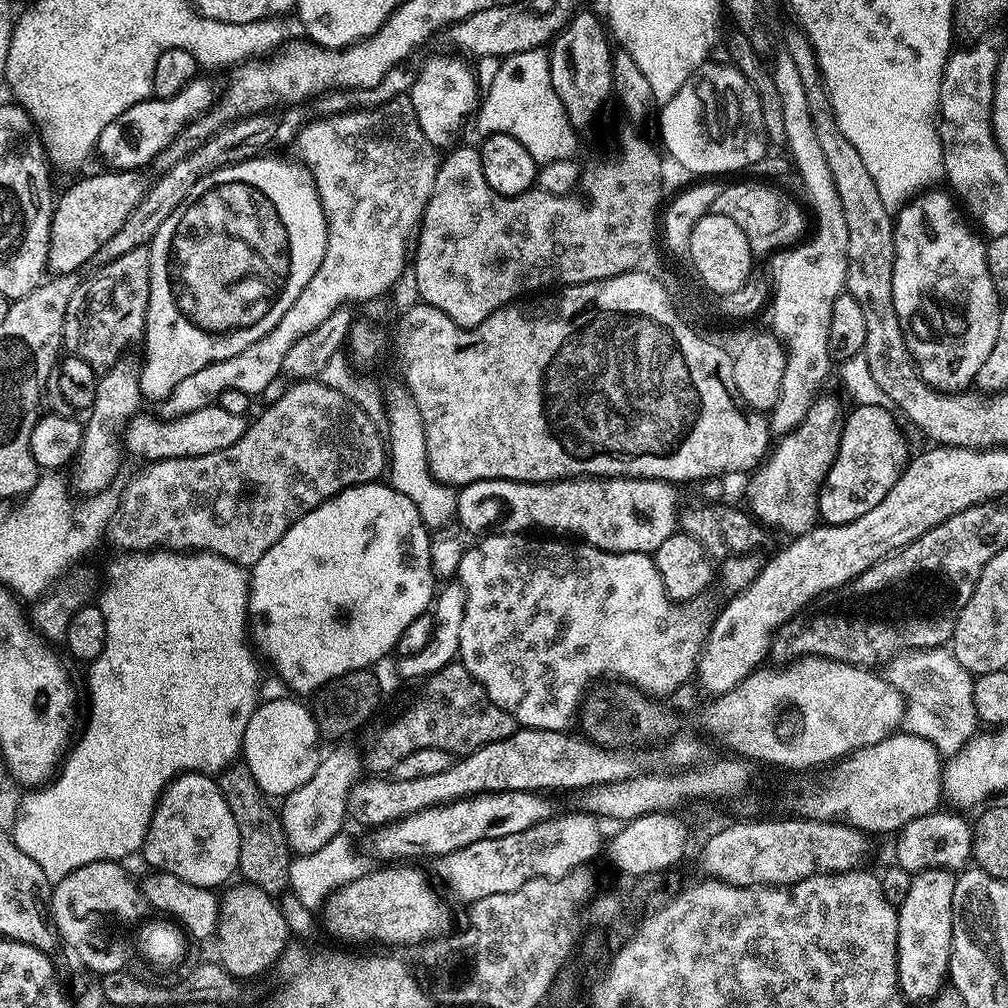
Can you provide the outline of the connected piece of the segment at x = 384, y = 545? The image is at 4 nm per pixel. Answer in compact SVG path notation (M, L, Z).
M377 482L374 484L363 484L342 490L334 498L322 502L310 514L306 514L262 558L257 564L251 565L250 583L248 586L248 622L250 625L250 640L257 653L265 652L268 660L272 663L274 671L280 675L280 680L288 688L293 688L296 692L308 692L315 694L319 692L323 684L329 684L334 678L338 678L347 672L353 672L359 668L372 668L383 658L387 652L391 653L395 649L398 638L402 638L402 630L414 622L414 618L425 615L433 607L434 577L432 574L432 559L430 550L432 540L430 539L430 529L425 524L424 519L418 514L418 506L406 498L398 490L392 488L391 483Z

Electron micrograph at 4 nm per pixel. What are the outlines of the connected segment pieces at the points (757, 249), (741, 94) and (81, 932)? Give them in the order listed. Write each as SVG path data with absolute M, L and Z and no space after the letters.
M748 180L741 184L732 184L729 188L721 187L718 198L714 198L712 211L730 218L739 226L742 234L746 234L746 242L750 242L753 257L760 258L778 251L779 248L787 250L793 247L805 235L804 212L799 208L801 205L788 192L771 183Z
M712 63L697 68L678 94L659 109L663 151L668 151L686 171L701 172L704 178L715 177L715 172L747 169L766 155L758 94L750 90L746 78L731 63Z
M95 860L70 874L66 878L55 881L51 889L50 913L55 935L65 940L72 947L72 952L92 972L107 974L118 972L125 967L124 944L116 936L107 936L108 924L132 924L145 919L144 912L149 911L148 900L145 898L141 885L128 877L123 863L115 860Z

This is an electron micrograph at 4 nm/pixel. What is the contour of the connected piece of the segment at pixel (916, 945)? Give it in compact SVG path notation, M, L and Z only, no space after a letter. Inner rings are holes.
M947 868L917 872L910 882L906 902L898 909L898 978L905 1001L927 1001L941 991L948 974L952 949L952 903L956 876Z

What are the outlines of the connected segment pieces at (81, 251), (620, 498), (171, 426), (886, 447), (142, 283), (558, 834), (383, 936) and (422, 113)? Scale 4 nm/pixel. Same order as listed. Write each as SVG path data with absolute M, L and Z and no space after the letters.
M104 170L101 176L88 176L85 180L80 180L77 184L72 184L64 193L59 193L52 209L52 225L50 226L50 238L48 239L48 266L47 271L57 276L65 276L71 272L80 272L83 264L92 264L94 254L110 242L122 228L122 222L130 218L134 206L144 195L145 185L140 185L140 180L135 171L132 170Z
M617 476L615 478L569 478L567 480L553 480L546 484L527 484L525 480L479 480L473 484L463 485L456 494L456 515L455 519L468 532L473 532L473 537L480 538L485 534L524 534L537 524L540 528L549 528L549 533L564 534L569 532L569 537L583 538L594 548L600 548L604 552L646 552L654 554L666 538L670 538L672 532L678 528L678 503L676 504L676 492L671 483L667 480L640 480L637 476Z
M219 403L210 404L207 408L199 408L185 416L144 416L136 414L122 429L122 448L125 453L137 456L143 462L169 460L170 458L190 458L202 454L214 454L218 450L226 450L226 446L234 446L238 438L248 429L249 421L242 416L235 416L222 410Z
M856 404L853 409L844 417L836 461L820 488L818 516L826 524L854 522L854 518L862 518L862 514L874 510L890 494L910 459L908 444L896 425L897 417L888 408Z
M147 247L130 250L114 262L95 269L93 276L85 275L78 290L70 294L64 319L63 347L86 362L98 374L104 373L125 355L134 340L144 334L144 319L148 313L150 294L150 254Z
M579 810L573 816L553 815L551 818L538 822L538 826L530 826L530 830L522 830L522 834L506 834L506 838L486 838L474 842L470 846L460 848L443 857L444 878L452 887L460 900L471 902L481 900L490 894L502 894L510 890L518 890L527 880L539 876L564 876L570 870L585 867L596 855L601 854L606 844L606 836L600 833L601 821L591 814Z
M380 866L377 872L371 872L371 870L365 871L362 876L357 880L352 880L349 884L344 884L336 891L332 891L328 899L322 905L322 913L324 912L324 928L332 936L337 936L340 940L349 940L352 944L368 944L373 940L376 944L417 944L417 946L423 945L425 942L433 939L440 938L445 935L453 927L452 924L452 912L448 909L448 904L439 896L438 893L432 889L432 884L419 872L416 868L408 868L412 866Z
M456 56L430 57L421 66L410 89L414 114L418 114L418 126L422 126L422 134L426 134L426 138L430 138L438 150L451 149L457 143L456 135L463 130L467 120L469 123L478 108L476 76L468 69L469 61L464 60Z

